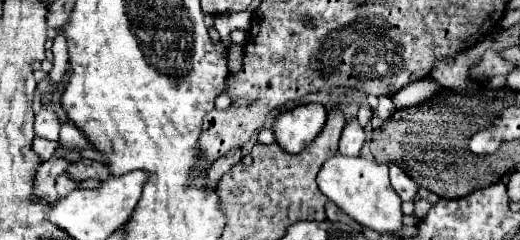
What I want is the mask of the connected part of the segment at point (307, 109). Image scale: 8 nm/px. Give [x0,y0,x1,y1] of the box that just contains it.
[274,104,326,154]

